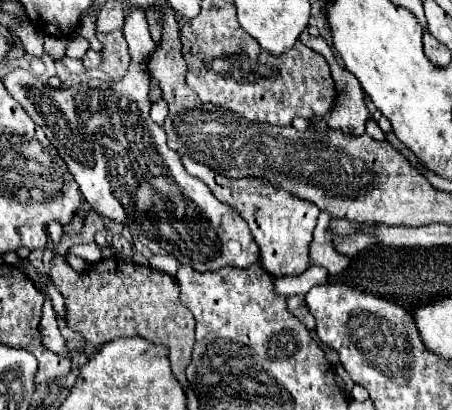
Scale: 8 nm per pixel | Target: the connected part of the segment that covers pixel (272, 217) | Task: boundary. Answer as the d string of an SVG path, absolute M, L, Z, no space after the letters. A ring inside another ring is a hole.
M181 156L181 162L189 174L201 178L211 188L217 200L235 208L241 214L241 218L249 224L249 230L261 248L261 264L269 274L299 276L309 268L311 264L309 244L313 240L313 230L319 216L319 208L315 204L297 200L293 194L273 188L263 180L249 180L249 178L229 180L189 156Z

